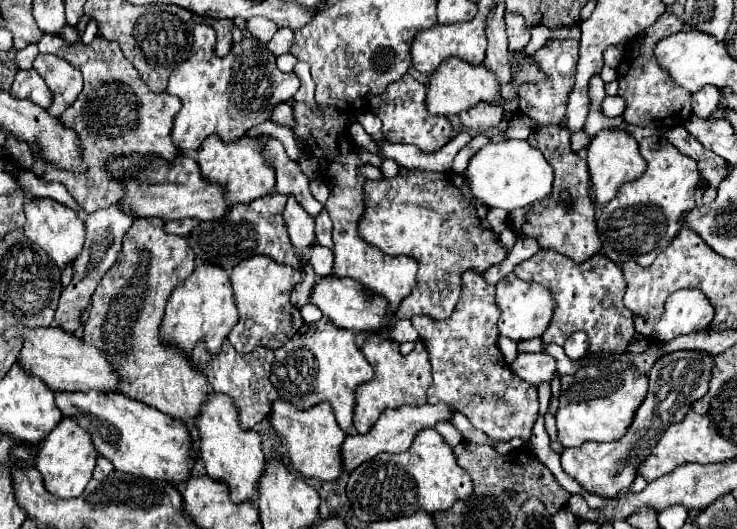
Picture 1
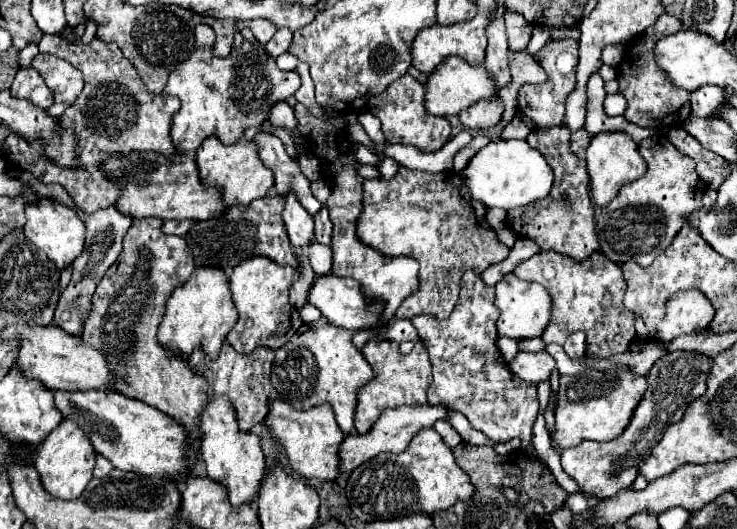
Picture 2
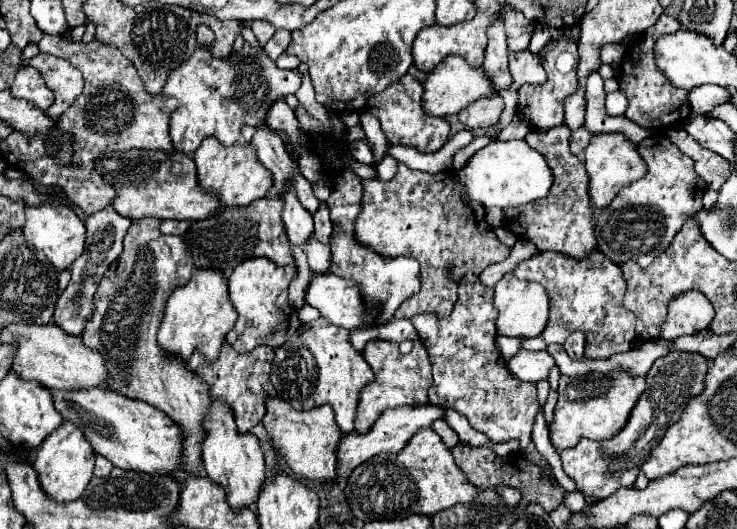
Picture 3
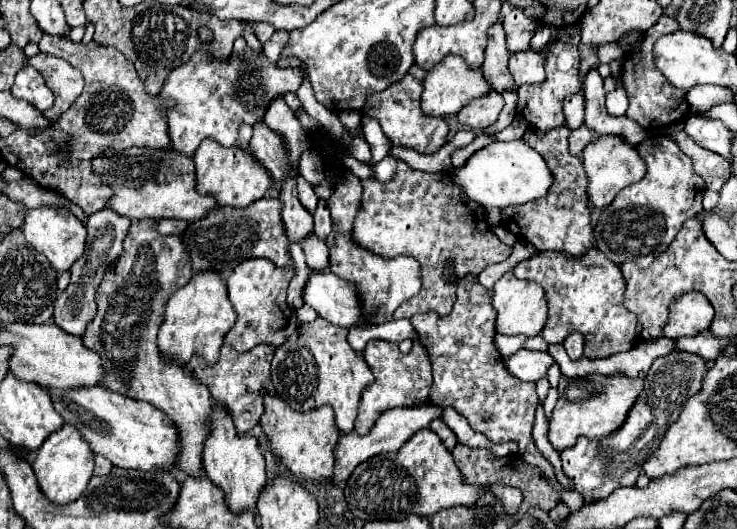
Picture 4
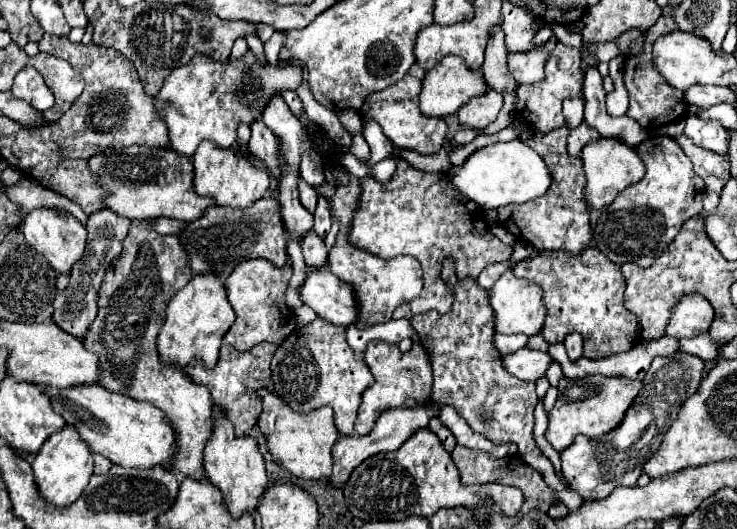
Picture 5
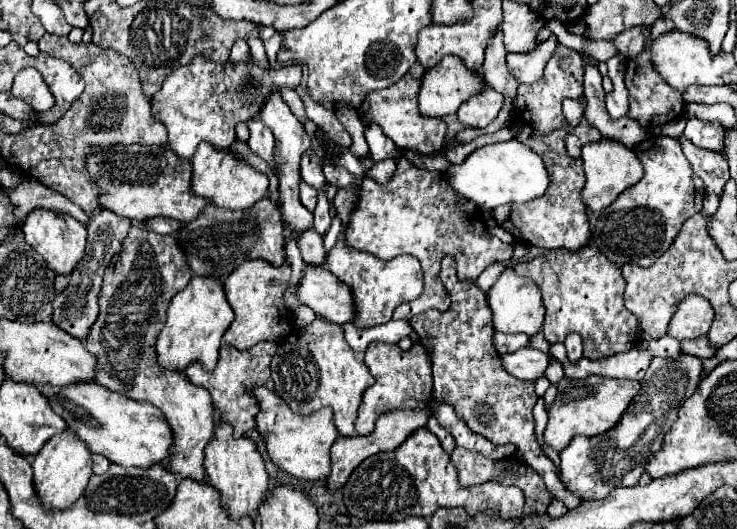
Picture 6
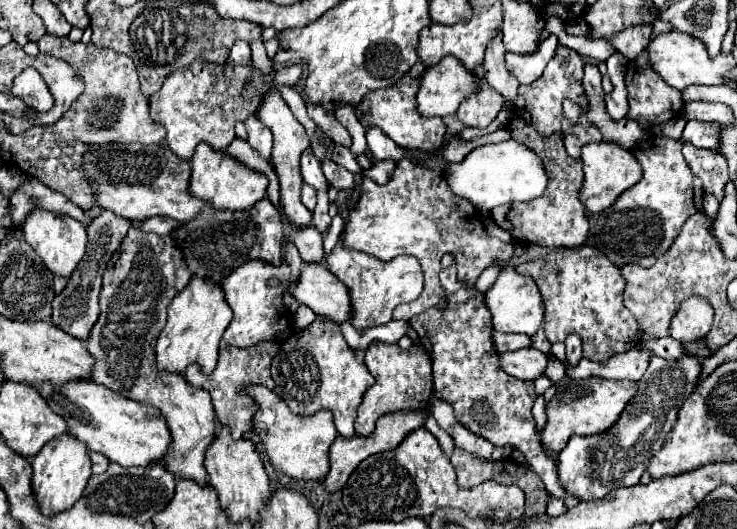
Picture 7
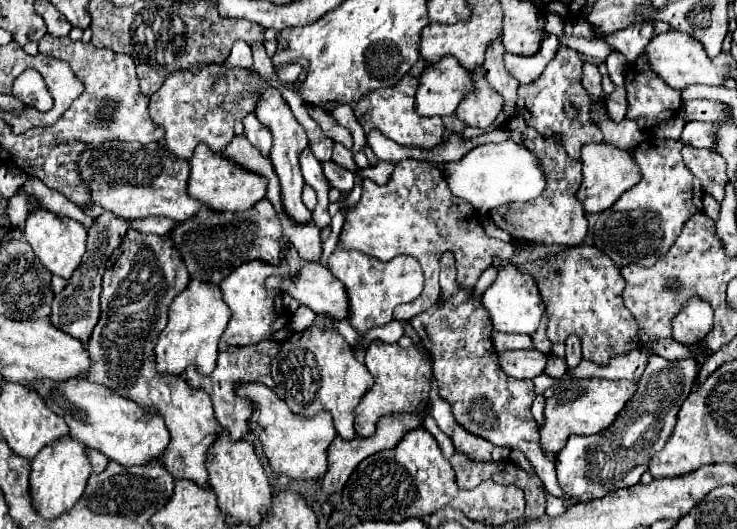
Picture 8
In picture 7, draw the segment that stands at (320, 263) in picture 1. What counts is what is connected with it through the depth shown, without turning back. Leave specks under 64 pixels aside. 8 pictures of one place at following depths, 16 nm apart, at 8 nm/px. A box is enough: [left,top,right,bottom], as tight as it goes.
[282,218,324,264]

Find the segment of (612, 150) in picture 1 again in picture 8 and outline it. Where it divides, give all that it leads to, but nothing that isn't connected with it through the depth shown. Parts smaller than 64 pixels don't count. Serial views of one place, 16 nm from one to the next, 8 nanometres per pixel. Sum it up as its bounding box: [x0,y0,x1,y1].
[578,142,640,212]

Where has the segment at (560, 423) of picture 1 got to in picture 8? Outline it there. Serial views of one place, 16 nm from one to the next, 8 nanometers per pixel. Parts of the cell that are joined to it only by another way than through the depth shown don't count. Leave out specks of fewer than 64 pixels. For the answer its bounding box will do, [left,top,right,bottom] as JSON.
[540,376,636,452]

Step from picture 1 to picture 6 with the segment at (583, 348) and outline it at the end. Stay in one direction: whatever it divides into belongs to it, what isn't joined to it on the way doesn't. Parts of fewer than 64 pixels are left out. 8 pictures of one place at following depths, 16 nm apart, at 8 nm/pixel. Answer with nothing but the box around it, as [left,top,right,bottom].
[564,334,582,362]

